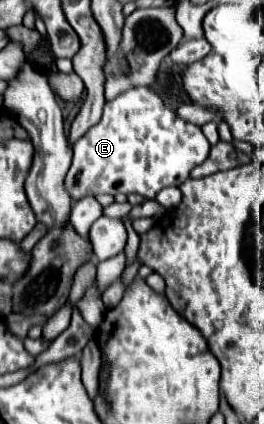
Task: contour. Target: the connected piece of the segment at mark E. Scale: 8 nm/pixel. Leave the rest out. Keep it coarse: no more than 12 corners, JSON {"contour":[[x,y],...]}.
{"contour":[[151,88],[109,100],[73,144],[71,202],[155,198],[209,156]]}

